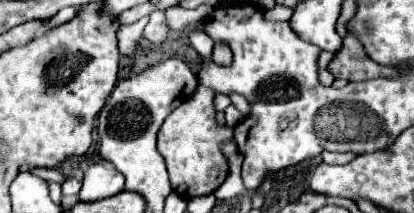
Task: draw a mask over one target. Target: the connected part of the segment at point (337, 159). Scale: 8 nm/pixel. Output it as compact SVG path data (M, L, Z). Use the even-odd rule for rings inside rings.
M321 153L321 161L329 163L329 165L345 165L349 161L353 161L355 155L353 153Z

